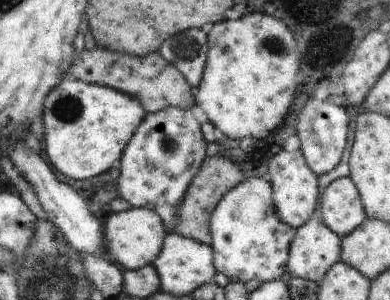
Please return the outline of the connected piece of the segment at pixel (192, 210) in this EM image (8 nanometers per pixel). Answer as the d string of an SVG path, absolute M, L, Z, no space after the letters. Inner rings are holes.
M221 153L217 156L206 156L200 166L200 171L190 182L190 187L188 187L188 191L186 191L182 203L180 203L178 221L176 221L174 232L180 233L182 237L188 237L188 239L194 239L194 241L210 246L212 243L210 217L212 217L214 208L227 191L230 191L245 179L242 169L236 167L236 161L228 159Z

